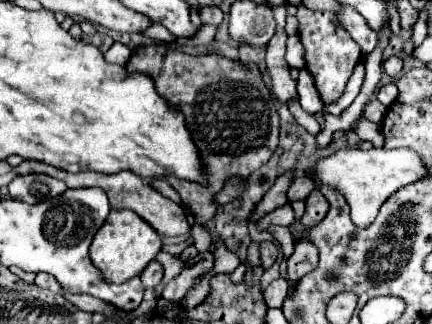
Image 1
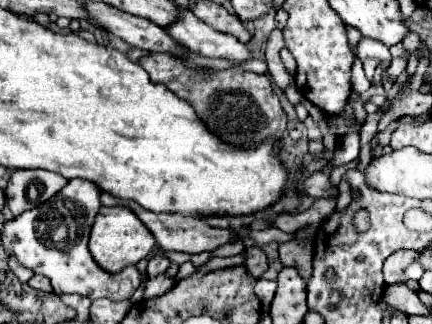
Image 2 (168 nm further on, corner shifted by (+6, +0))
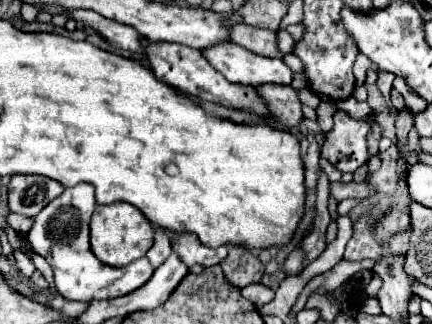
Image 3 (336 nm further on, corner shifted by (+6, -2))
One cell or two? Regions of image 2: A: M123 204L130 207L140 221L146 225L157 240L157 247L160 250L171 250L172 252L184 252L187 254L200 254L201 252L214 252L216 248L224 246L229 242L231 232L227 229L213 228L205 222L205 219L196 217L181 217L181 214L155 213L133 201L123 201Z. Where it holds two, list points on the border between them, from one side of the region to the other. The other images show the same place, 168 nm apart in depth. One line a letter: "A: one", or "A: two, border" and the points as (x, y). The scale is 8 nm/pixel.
A: one

